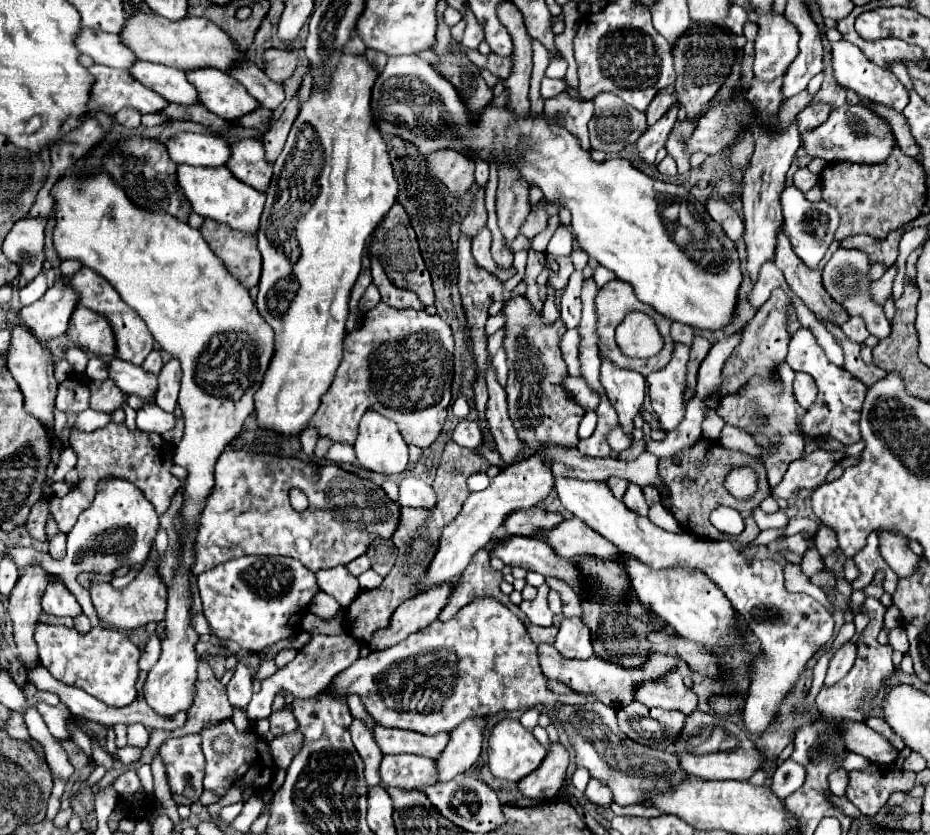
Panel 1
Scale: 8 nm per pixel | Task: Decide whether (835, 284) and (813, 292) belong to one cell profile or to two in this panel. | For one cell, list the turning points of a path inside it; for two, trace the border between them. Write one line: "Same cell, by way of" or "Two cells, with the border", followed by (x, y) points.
Two cells, with the border (821, 268), (823, 287), (838, 304), (844, 307), (849, 317)

